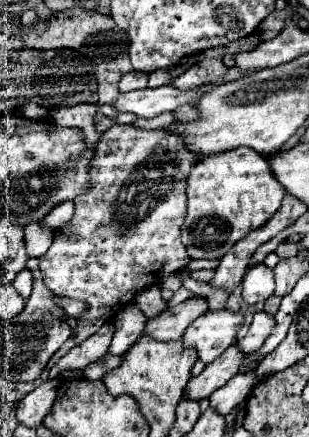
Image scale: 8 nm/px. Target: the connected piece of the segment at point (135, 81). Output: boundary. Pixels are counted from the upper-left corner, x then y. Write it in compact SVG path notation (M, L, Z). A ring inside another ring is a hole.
M130 71L126 73L120 83L118 83L118 89L122 93L126 91L132 91L132 89L144 89L148 85L148 73L142 73L142 71Z

